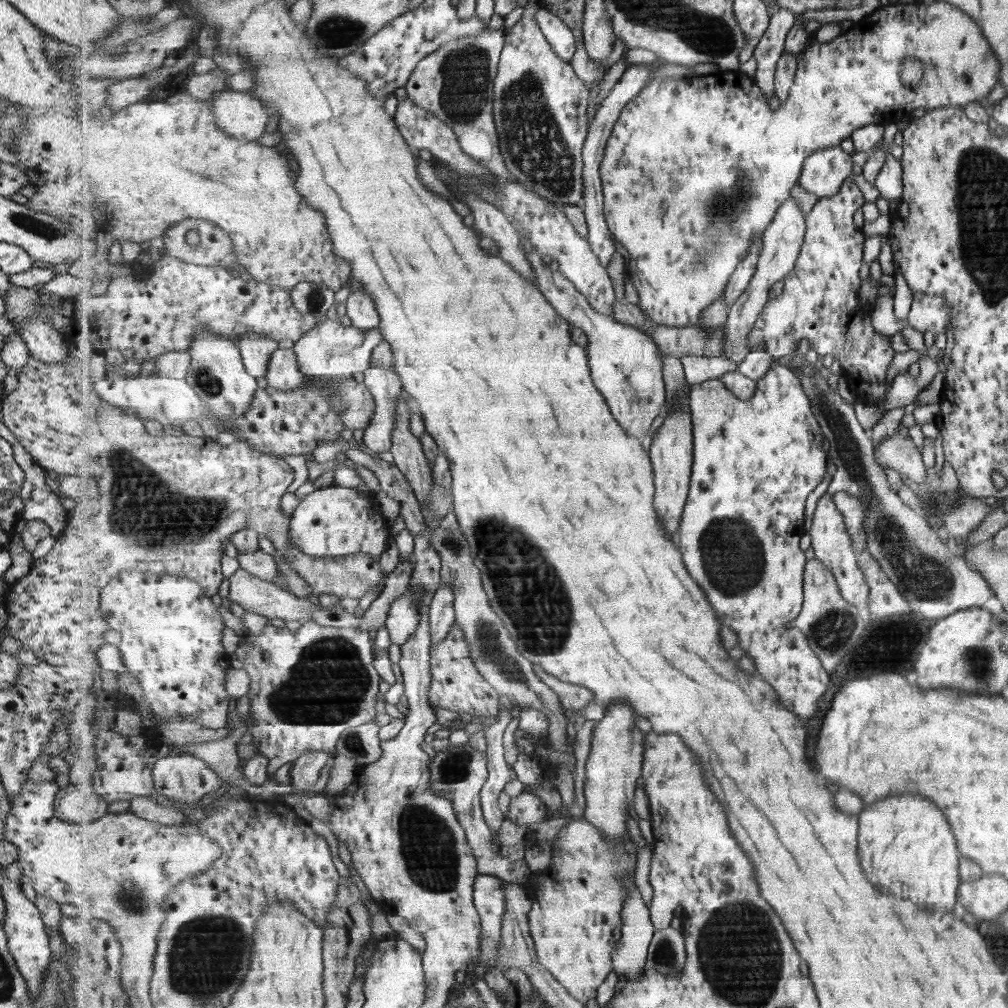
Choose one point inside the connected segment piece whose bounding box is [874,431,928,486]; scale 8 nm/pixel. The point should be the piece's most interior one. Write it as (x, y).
(900, 453)

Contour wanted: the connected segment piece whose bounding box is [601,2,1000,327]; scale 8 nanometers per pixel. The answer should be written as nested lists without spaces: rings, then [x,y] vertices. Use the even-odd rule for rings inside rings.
[[[916,2],[912,5],[889,4],[877,9],[864,19],[852,23],[850,29],[835,40],[822,44],[816,41],[811,44],[799,61],[798,73],[787,102],[781,103],[775,110],[769,108],[766,94],[758,85],[757,80],[743,72],[726,73],[720,69],[711,75],[690,75],[685,78],[663,76],[663,80],[657,79],[648,84],[622,110],[620,119],[615,123],[613,133],[609,138],[605,159],[601,164],[606,221],[616,240],[630,254],[628,274],[639,294],[639,306],[646,312],[646,316],[651,317],[651,320],[657,324],[663,323],[672,327],[699,325],[702,312],[723,295],[731,276],[748,255],[754,236],[765,232],[779,208],[791,197],[791,188],[798,185],[809,157],[815,155],[815,152],[819,150],[839,147],[845,138],[849,138],[861,126],[883,125],[887,127],[905,117],[910,117],[910,113],[917,108],[930,111],[937,107],[960,106],[985,98],[989,94],[989,90],[995,86],[995,82],[998,82],[999,70],[999,60],[996,60],[994,52],[989,48],[988,40],[983,38],[981,28],[969,16],[965,16],[961,10],[957,10],[951,4],[937,2],[937,4],[921,6],[921,3]],[[905,58],[917,58],[922,63],[922,78],[917,88],[905,86],[905,82],[901,80],[901,68],[903,68]]]

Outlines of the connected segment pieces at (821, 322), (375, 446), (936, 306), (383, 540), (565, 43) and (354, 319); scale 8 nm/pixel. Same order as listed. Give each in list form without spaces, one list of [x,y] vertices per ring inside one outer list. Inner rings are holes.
[[[847,180],[837,195],[819,198],[806,215],[806,239],[798,262],[795,262],[795,269],[784,280],[783,294],[779,298],[770,299],[758,322],[755,323],[754,330],[750,332],[750,352],[753,348],[765,347],[774,358],[786,360],[793,356],[801,340],[808,340],[810,348],[817,354],[821,356],[832,354],[833,358],[839,360],[856,400],[871,404],[885,396],[889,384],[888,372],[897,352],[891,346],[891,336],[879,334],[870,321],[863,321],[867,319],[868,312],[859,302],[862,282],[859,270],[864,263],[863,246],[866,236],[860,228],[859,214],[865,204],[866,197],[854,180]]]
[[[372,364],[364,373],[364,383],[375,397],[376,410],[361,441],[376,454],[391,451],[399,399],[405,394],[402,379],[393,368]]]
[[[915,291],[915,300],[907,317],[907,323],[919,332],[943,334],[946,324],[950,322],[950,308],[946,307],[942,298],[927,296],[924,292]]]
[[[335,484],[305,495],[289,519],[292,543],[308,556],[334,559],[347,554],[365,553],[379,557],[387,550],[391,539],[390,525],[375,500],[363,497],[353,488]]]
[[[542,9],[536,17],[554,51],[565,61],[572,63],[577,43],[572,28],[562,18],[547,9]]]
[[[362,289],[349,295],[346,310],[352,324],[357,328],[371,330],[381,324],[376,303],[370,294]]]

